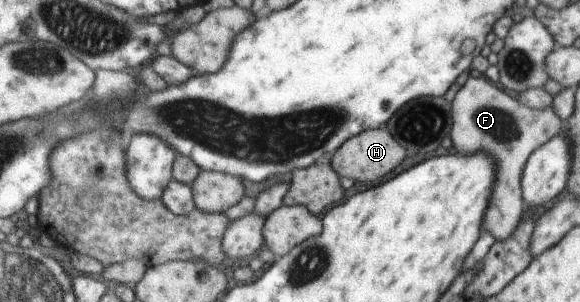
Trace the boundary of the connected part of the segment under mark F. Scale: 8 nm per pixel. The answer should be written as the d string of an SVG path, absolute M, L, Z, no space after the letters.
M487 77L467 78L453 98L453 131L451 143L457 153L473 155L486 152L494 160L492 198L485 211L483 228L497 240L504 240L517 227L523 215L524 199L521 178L527 158L546 141L563 129L563 122L553 112L553 107L538 110L523 105L495 85Z

